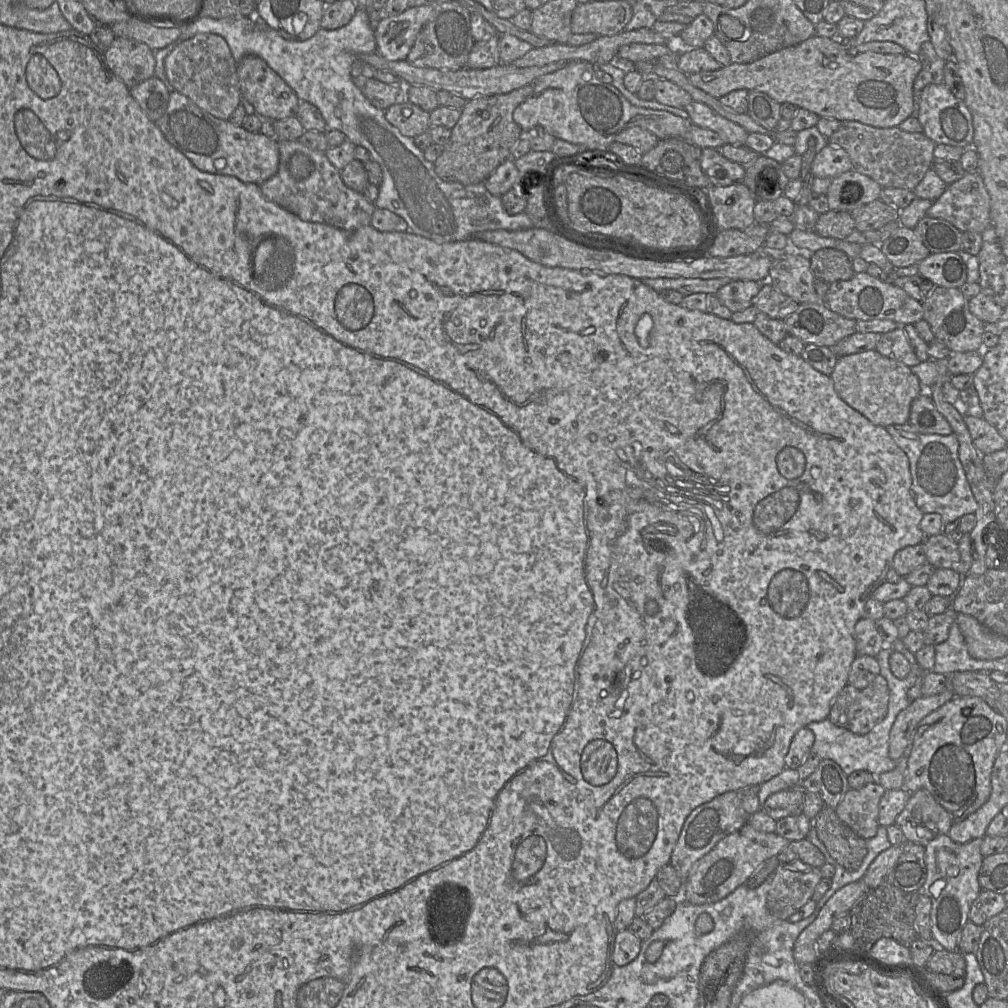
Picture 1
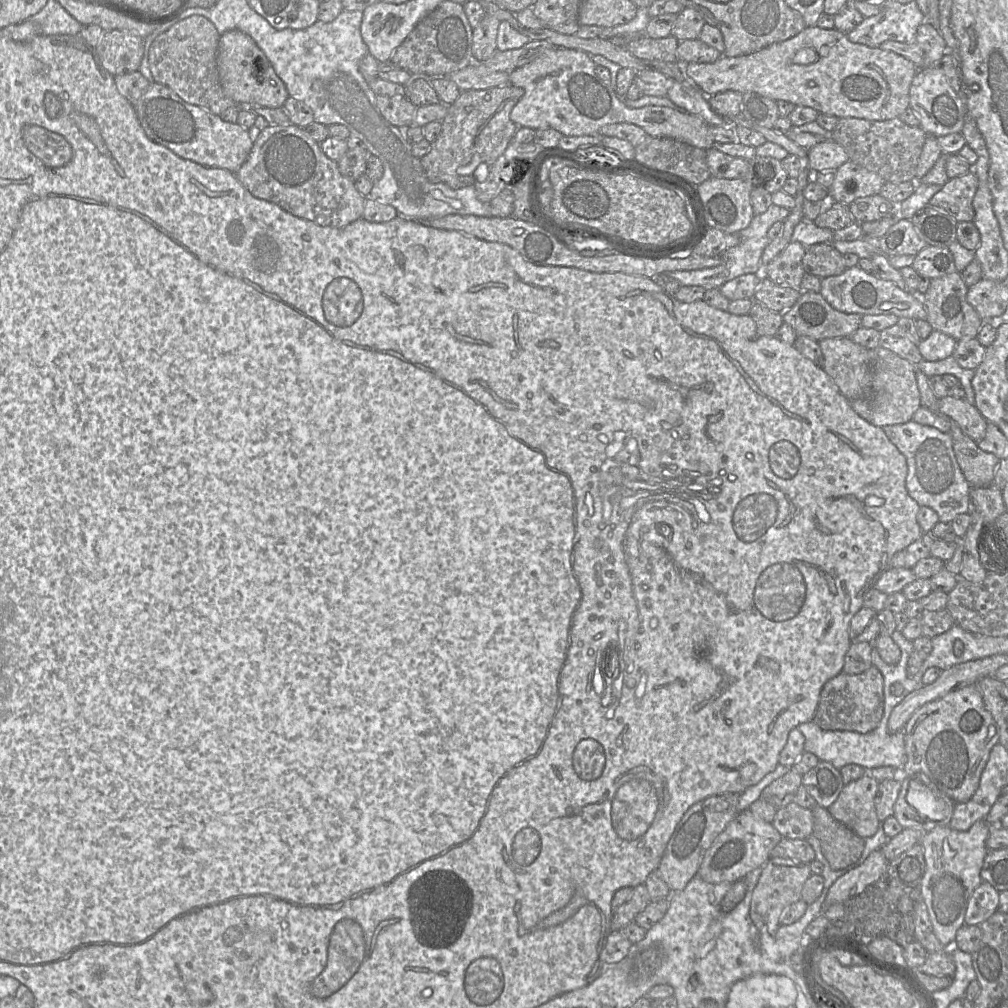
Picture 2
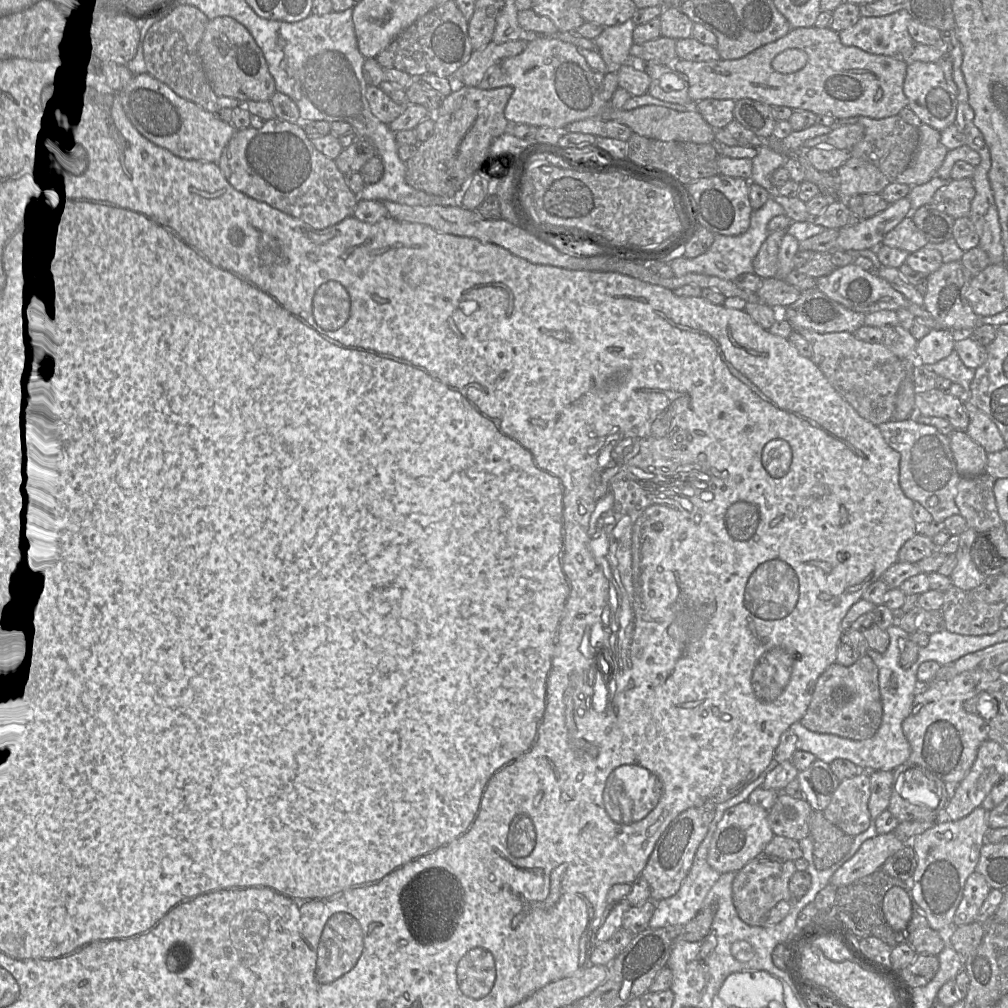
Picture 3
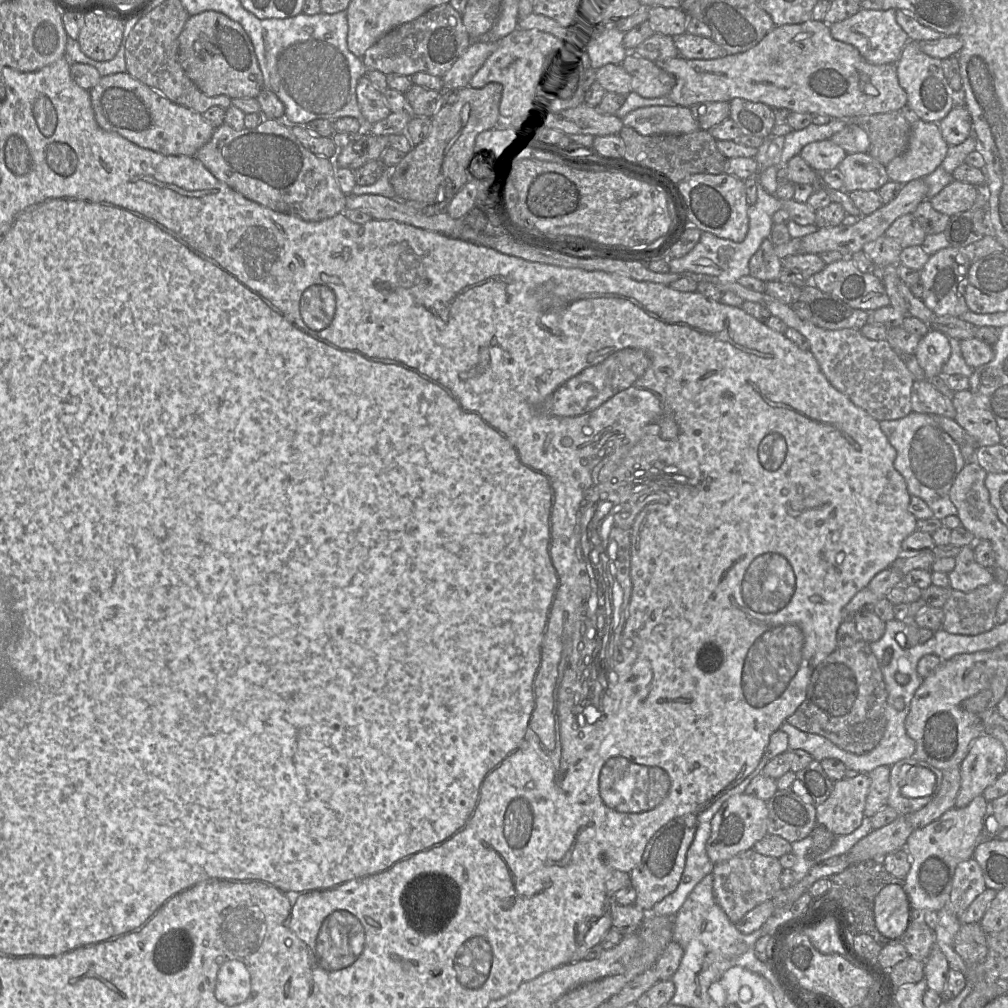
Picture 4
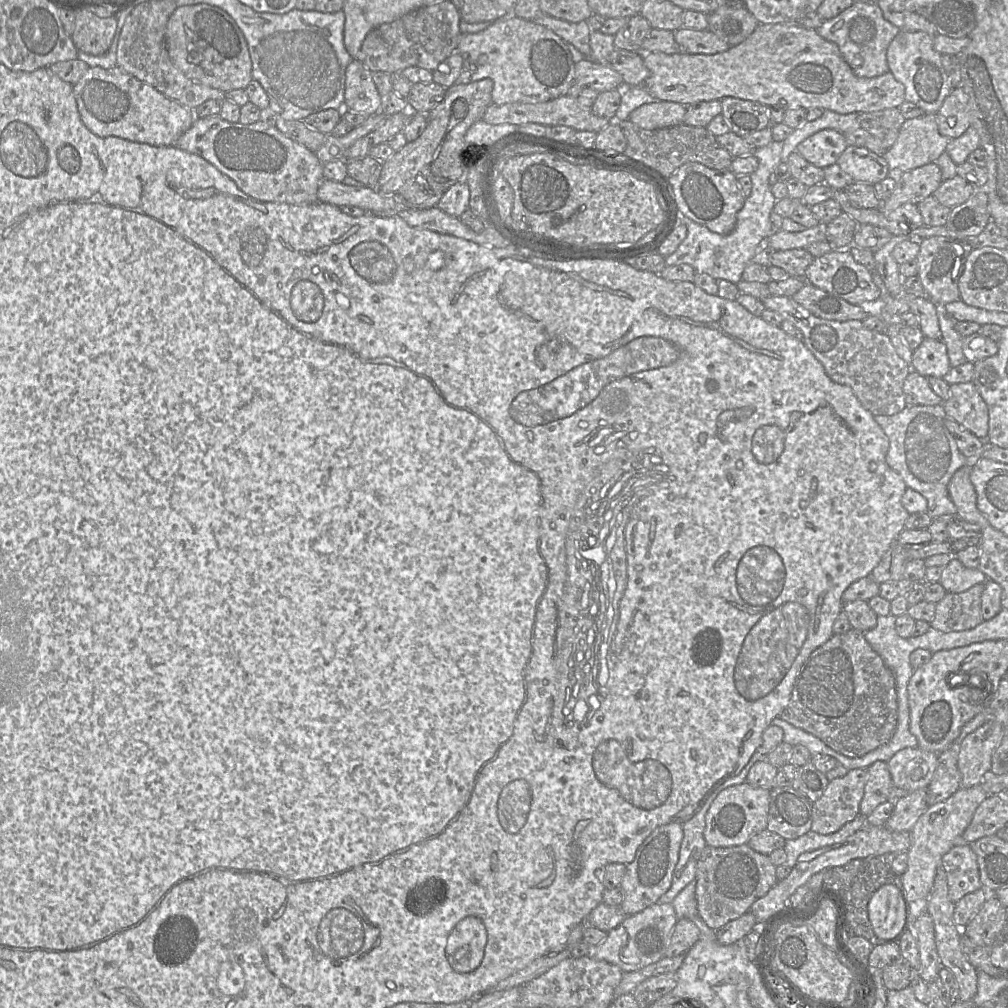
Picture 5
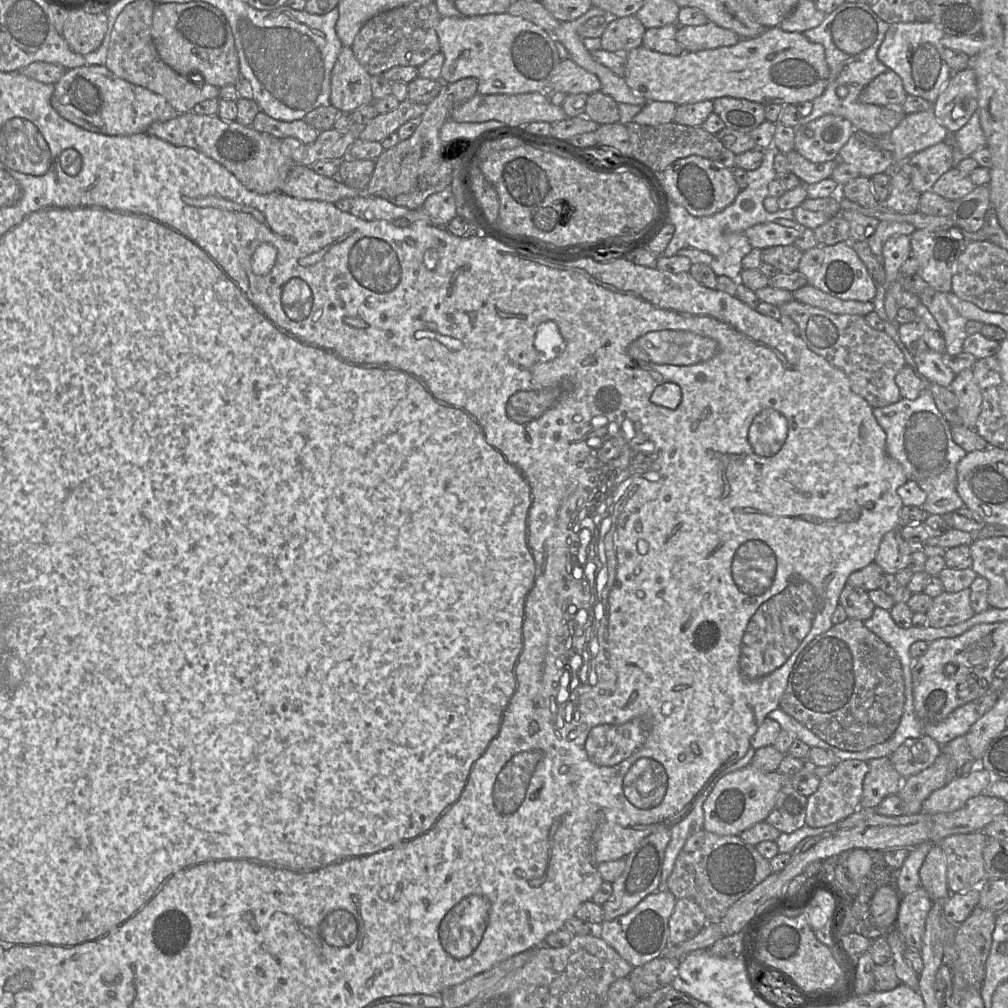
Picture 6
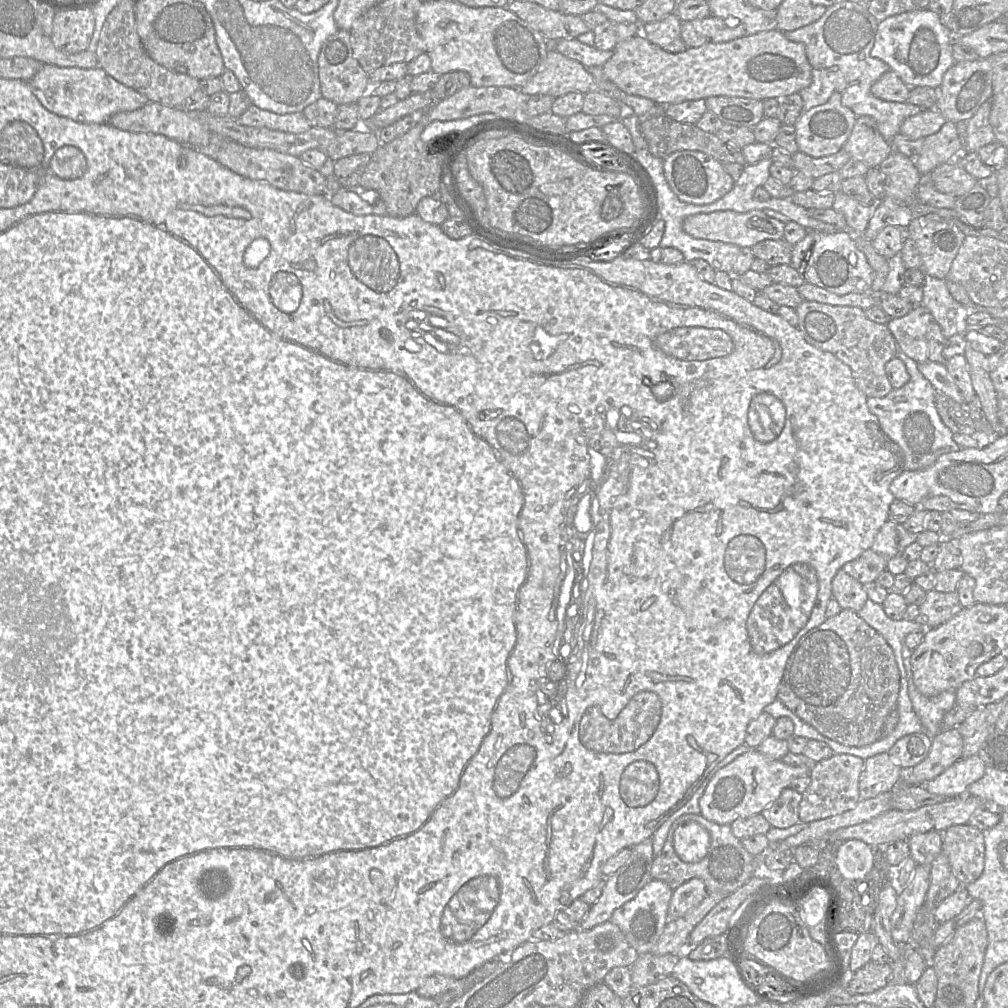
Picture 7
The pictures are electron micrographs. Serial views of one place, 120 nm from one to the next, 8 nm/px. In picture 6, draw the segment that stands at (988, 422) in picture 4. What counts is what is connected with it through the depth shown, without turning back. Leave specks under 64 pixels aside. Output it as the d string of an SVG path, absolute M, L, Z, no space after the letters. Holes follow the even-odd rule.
M972 368L957 374L949 388L957 397L957 412L962 425L975 429L981 412L982 394L975 381Z

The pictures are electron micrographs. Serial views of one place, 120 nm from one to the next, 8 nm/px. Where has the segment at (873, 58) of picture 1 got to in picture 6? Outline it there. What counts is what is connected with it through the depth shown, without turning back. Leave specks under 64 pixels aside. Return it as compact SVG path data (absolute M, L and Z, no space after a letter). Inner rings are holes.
M779 26L767 28L761 35L741 38L737 44L701 51L685 51L674 56L660 53L641 45L626 53L624 79L630 89L647 101L671 102L675 105L692 104L720 97L747 99L763 105L792 104L813 101L822 95L829 78L829 67L823 45L814 43L800 32L786 32ZM892 70L878 75L860 93L859 101L865 104L901 108L907 97L902 79Z

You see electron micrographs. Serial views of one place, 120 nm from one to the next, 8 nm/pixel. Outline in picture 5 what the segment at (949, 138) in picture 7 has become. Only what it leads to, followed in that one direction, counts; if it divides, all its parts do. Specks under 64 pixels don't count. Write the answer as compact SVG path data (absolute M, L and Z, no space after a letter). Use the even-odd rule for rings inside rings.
M936 163L909 170L900 175L890 197L881 202L879 210L886 217L904 204L919 204L925 198L933 196L942 183L941 170Z

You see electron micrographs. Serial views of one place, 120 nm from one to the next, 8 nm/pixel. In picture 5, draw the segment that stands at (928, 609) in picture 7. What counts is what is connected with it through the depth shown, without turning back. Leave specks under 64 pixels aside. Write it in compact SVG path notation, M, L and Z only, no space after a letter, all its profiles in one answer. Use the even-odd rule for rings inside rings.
M977 584L961 593L947 593L936 603L932 628L942 632L970 630L984 621L981 597L984 584Z

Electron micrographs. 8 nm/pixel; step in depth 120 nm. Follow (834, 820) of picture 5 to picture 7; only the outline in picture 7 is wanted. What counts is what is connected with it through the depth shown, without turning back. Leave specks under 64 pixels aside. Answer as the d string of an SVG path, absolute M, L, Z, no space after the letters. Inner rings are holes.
M836 754L811 765L811 783L802 793L799 805L799 819L803 823L828 818L856 807L860 801L859 778L864 760L850 754Z

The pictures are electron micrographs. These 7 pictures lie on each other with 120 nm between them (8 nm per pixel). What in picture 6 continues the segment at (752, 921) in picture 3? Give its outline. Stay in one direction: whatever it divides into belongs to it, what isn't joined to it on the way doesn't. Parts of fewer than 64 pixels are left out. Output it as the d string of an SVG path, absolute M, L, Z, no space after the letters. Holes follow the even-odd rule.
M701 829L686 840L666 887L676 899L695 901L703 910L708 923L719 923L738 899L770 874L769 860L754 846L741 840L739 835L718 835Z

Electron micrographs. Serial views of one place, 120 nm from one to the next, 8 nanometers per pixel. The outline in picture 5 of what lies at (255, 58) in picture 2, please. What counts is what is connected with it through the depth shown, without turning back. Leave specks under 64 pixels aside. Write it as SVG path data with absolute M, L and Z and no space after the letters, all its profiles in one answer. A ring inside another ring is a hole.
M209 4L179 6L170 16L165 42L172 63L188 78L228 92L245 90L252 81L252 62L247 41L234 19Z

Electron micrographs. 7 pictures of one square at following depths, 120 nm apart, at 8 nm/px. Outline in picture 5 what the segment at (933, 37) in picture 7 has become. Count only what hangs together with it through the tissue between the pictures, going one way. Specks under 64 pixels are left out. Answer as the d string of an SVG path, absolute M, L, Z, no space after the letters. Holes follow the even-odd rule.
M900 31L887 48L889 71L905 88L905 100L914 103L925 114L936 114L952 88L942 65L941 56L933 47L933 37L923 31Z

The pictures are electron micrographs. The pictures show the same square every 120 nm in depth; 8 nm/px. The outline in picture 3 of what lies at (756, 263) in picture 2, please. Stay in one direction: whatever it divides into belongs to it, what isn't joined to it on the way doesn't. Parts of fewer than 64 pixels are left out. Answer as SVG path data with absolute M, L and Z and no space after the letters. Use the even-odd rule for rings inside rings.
M770 197L762 207L752 211L750 225L743 234L737 236L715 234L712 245L705 253L692 259L685 257L673 259L669 265L674 276L698 273L734 281L741 274L754 273L753 260L769 234L768 223L773 217L778 215L785 215L785 210Z

